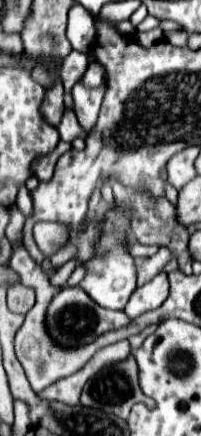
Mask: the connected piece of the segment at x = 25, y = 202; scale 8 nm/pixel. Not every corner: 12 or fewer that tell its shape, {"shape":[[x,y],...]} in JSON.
{"shape":[[19,187],[17,205],[23,215],[29,215],[33,209],[29,189]]}

